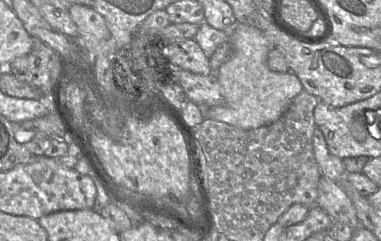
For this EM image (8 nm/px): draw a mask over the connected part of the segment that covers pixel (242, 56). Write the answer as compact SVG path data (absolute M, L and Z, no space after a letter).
M237 23L229 31L229 41L233 49L231 58L223 63L216 73L212 73L222 88L224 101L222 105L208 108L205 118L221 121L243 130L274 123L283 116L292 100L304 90L301 81L293 72L279 73L268 68L267 57L271 44L258 28L247 23Z

